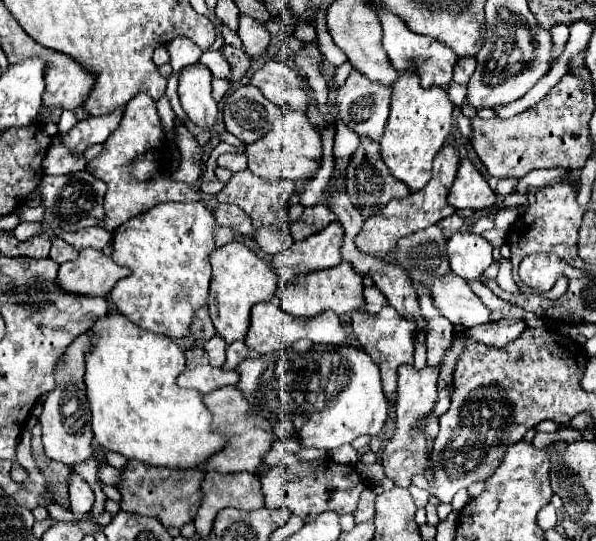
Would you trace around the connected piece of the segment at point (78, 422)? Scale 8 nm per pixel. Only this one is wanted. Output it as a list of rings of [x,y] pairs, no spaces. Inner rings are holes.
[[[92,330],[80,334],[62,354],[62,358],[56,364],[54,380],[56,388],[46,396],[44,410],[40,416],[42,424],[42,444],[44,452],[50,460],[64,462],[66,466],[72,466],[74,462],[88,460],[92,456],[92,430],[90,430],[90,404],[86,396],[86,384],[84,384],[84,356],[92,350],[92,338],[96,334]]]

